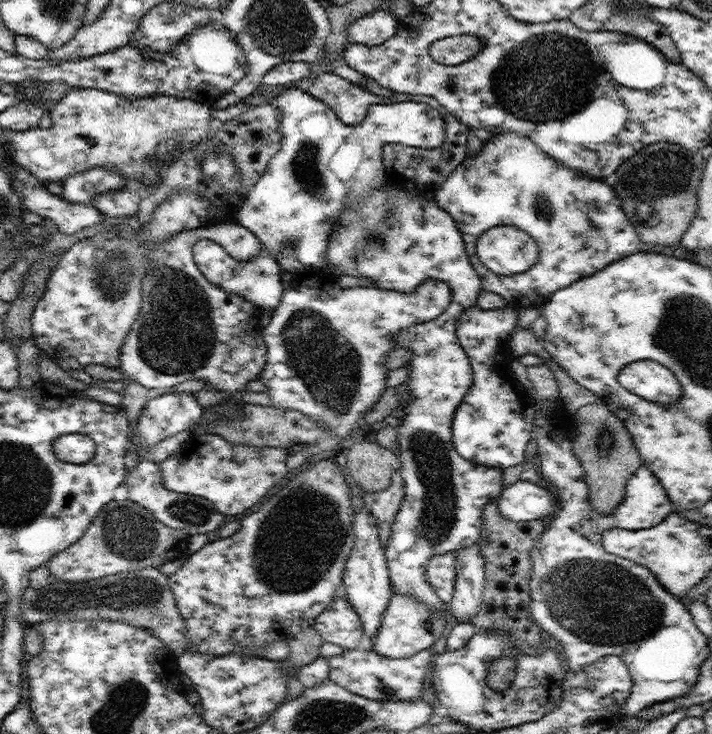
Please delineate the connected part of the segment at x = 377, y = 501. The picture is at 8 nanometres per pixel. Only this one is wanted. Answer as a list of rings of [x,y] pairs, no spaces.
[[[396,469],[391,478],[390,486],[384,490],[371,491],[363,496],[365,505],[377,520],[377,527],[383,546],[390,538],[392,523],[400,510],[405,497],[404,481],[400,469]]]

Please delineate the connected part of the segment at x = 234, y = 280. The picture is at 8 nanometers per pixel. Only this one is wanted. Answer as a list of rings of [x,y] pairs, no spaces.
[[[203,239],[193,246],[193,259],[212,284],[245,298],[261,315],[271,313],[280,304],[284,294],[280,267],[264,245],[256,258],[244,262],[232,258],[217,242]]]

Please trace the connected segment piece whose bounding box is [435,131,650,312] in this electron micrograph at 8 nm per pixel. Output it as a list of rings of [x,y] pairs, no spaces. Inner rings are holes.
[[[506,131],[506,134],[483,142],[474,158],[466,156],[458,169],[444,181],[442,188],[435,192],[435,200],[456,221],[456,226],[463,235],[466,252],[471,258],[470,262],[482,279],[483,290],[499,294],[517,312],[528,306],[544,307],[557,290],[566,288],[629,254],[650,249],[650,245],[638,237],[636,228],[630,225],[622,210],[620,198],[608,184],[594,180],[578,170],[566,168],[558,160],[542,154],[542,150],[530,139],[522,138],[522,135],[513,131]],[[501,225],[513,225],[516,229],[526,231],[539,246],[538,260],[525,273],[496,274],[477,258],[479,236],[486,233],[486,230]]]

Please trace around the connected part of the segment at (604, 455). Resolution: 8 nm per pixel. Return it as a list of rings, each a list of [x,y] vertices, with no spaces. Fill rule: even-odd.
[[[601,399],[580,407],[574,417],[578,431],[572,440],[572,448],[583,468],[590,504],[599,514],[612,514],[624,500],[628,479],[644,462],[624,422]]]

